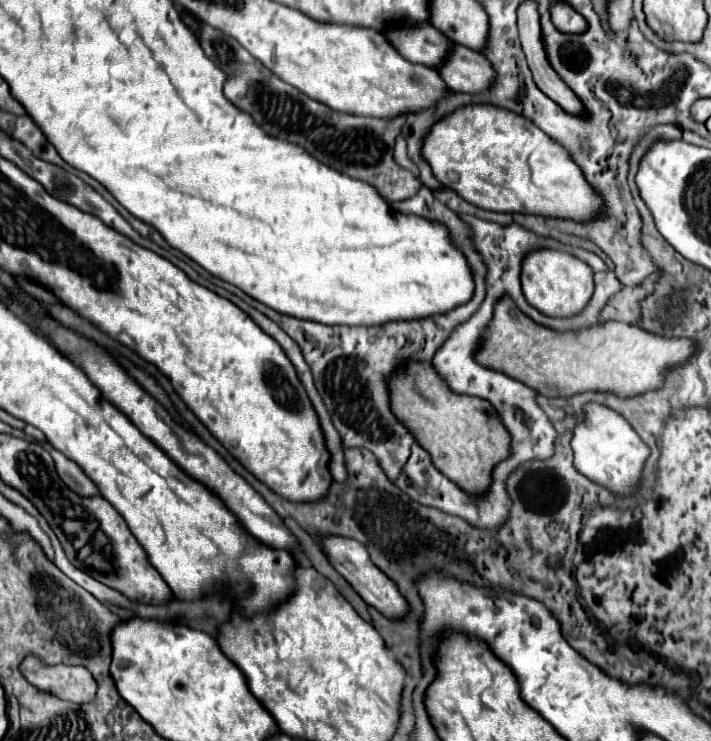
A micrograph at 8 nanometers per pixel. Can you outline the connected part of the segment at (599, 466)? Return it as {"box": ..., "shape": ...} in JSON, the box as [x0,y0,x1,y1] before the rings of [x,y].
{"box":[570,401,650,495],"shape":[[[594,401],[586,403],[582,409],[584,409],[584,419],[576,423],[570,441],[574,451],[574,467],[592,481],[608,489],[614,489],[620,495],[634,493],[640,481],[644,461],[650,453],[648,447],[642,443],[638,433],[620,413]]]}

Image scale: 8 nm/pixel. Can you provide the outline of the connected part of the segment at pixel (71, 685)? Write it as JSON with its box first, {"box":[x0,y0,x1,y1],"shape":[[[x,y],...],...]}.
{"box":[20,655,96,703],"shape":[[[28,655],[20,665],[20,673],[40,691],[72,703],[88,703],[96,695],[96,681],[82,665],[44,665],[38,657]]]}

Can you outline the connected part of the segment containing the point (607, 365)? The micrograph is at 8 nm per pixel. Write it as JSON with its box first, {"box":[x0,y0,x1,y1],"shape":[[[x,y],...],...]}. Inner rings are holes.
{"box":[476,295,694,397],"shape":[[[502,295],[494,303],[494,317],[480,337],[476,361],[546,397],[570,397],[590,389],[630,397],[662,387],[662,373],[684,363],[692,351],[694,343],[688,339],[664,339],[618,321],[606,321],[578,331],[554,331],[534,323],[508,295]]]}

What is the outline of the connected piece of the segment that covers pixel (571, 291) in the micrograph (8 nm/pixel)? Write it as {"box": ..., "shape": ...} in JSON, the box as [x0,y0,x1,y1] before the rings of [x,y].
{"box":[520,249,594,315],"shape":[[[556,249],[530,251],[530,255],[522,259],[520,281],[526,301],[544,315],[576,315],[586,307],[594,293],[590,265],[566,251]]]}

